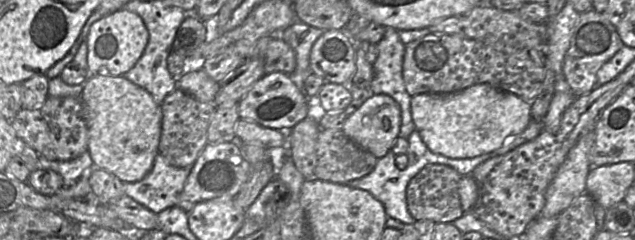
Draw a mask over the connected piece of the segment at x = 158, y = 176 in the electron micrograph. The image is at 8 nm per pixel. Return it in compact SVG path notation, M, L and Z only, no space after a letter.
M158 153L151 170L143 179L124 183L125 195L158 214L176 205L191 168L172 166Z

